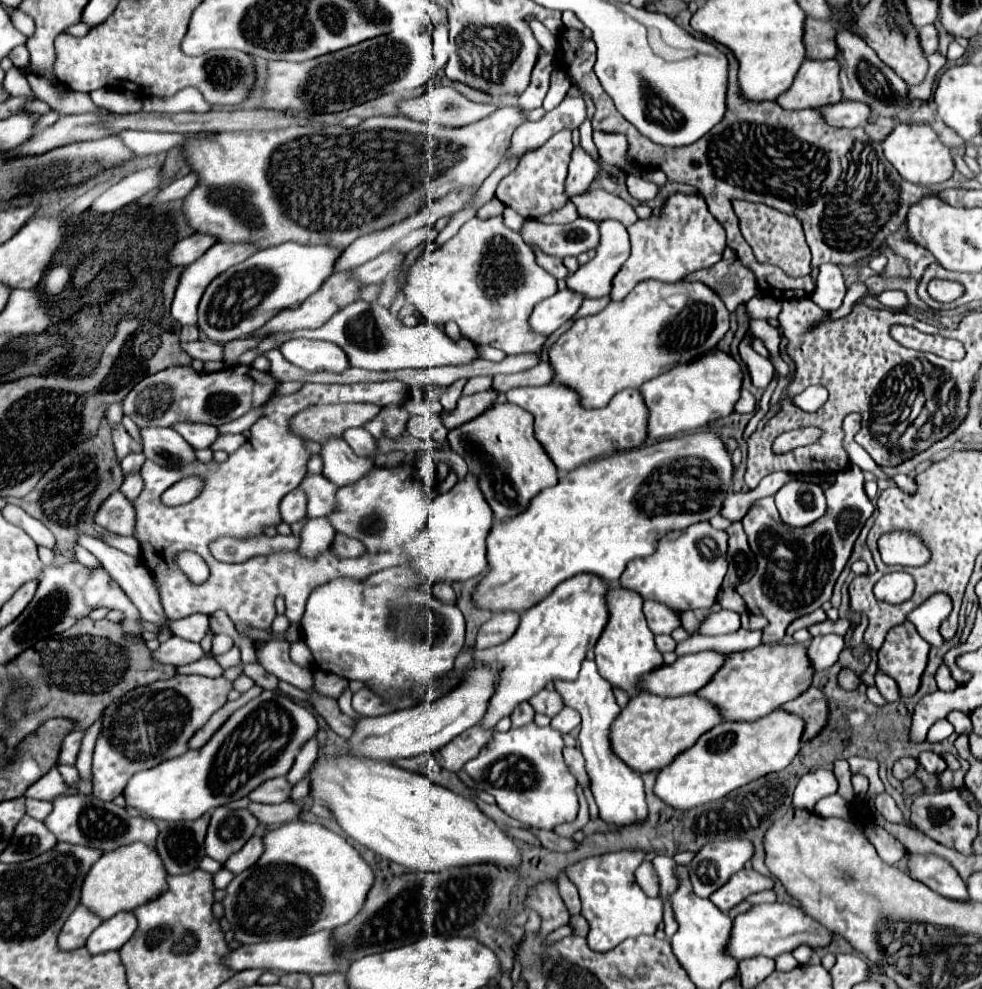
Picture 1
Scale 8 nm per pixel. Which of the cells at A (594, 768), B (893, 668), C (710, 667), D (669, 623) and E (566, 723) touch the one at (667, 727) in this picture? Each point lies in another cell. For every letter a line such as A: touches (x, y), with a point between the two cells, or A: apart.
A: touches (613, 750)
B: apart
C: touches (664, 696)
D: apart
E: apart

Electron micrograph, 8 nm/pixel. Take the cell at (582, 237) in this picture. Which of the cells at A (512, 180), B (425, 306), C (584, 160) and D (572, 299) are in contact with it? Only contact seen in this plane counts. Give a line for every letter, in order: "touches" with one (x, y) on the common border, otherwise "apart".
A: touches (531, 218)
B: touches (524, 241)
C: apart
D: apart

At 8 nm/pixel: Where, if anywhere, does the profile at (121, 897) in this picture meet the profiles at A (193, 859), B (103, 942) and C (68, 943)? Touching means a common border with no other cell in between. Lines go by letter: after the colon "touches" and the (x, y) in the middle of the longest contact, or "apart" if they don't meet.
A: touches (161, 860)
B: touches (117, 913)
C: touches (91, 911)

